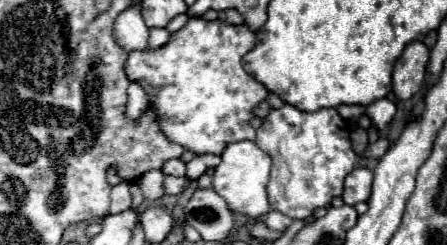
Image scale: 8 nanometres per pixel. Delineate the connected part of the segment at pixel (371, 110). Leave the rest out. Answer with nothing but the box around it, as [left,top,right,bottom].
[366,98,396,130]

